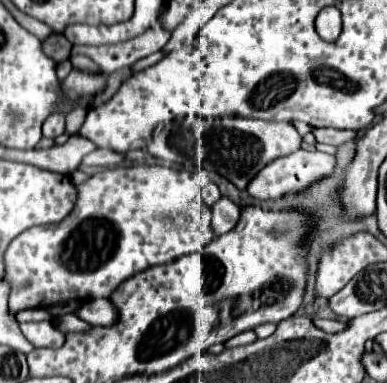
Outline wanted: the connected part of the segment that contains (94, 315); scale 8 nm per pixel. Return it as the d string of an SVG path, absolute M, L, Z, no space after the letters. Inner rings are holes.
M99 298L84 302L78 310L76 316L82 318L84 322L92 326L110 326L118 320L116 308L108 298Z

